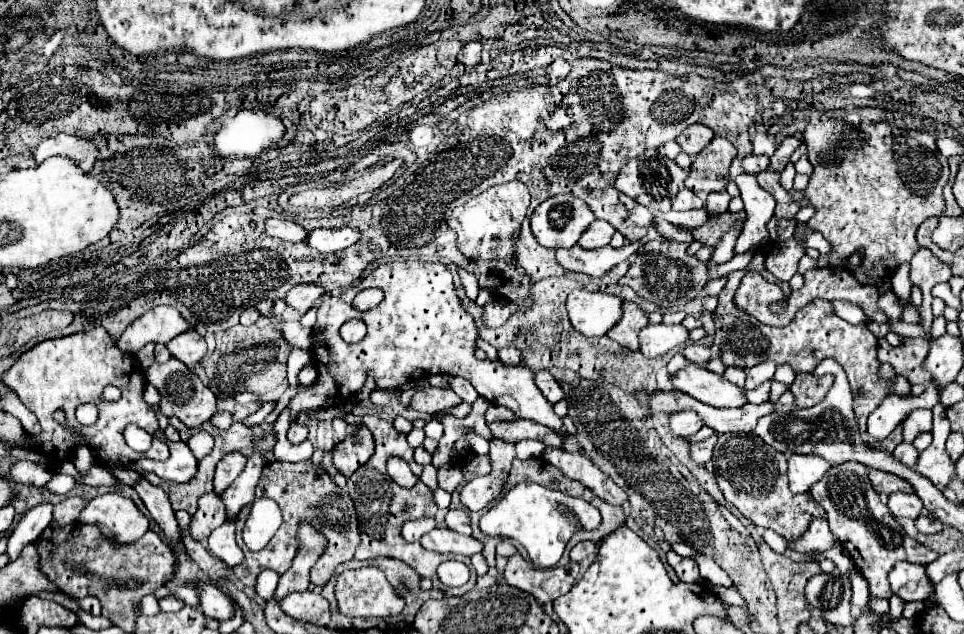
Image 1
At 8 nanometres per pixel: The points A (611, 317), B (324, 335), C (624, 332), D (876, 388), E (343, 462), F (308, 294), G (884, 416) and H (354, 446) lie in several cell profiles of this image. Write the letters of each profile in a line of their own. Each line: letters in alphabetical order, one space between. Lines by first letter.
A
B
C
D
E H
F
G

